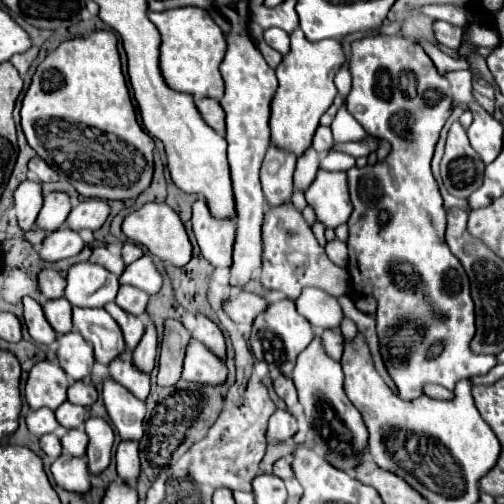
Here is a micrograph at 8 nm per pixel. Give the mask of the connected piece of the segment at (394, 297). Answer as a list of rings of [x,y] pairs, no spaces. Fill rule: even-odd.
[[[366,37],[352,43],[350,57],[352,71],[352,91],[346,97],[346,107],[354,115],[354,119],[364,127],[368,135],[384,137],[390,141],[392,151],[388,159],[376,165],[376,171],[366,171],[366,175],[358,177],[358,181],[348,181],[348,191],[352,193],[354,211],[348,221],[350,239],[348,239],[348,273],[356,293],[372,295],[378,301],[376,321],[378,321],[378,337],[380,351],[386,363],[390,377],[394,379],[398,393],[402,399],[414,399],[422,395],[422,387],[426,383],[436,383],[446,389],[454,389],[460,379],[486,375],[498,361],[494,355],[474,355],[470,351],[470,341],[474,337],[474,301],[470,297],[468,275],[460,261],[450,253],[444,243],[446,231],[446,211],[442,205],[442,197],[436,185],[436,179],[430,171],[430,161],[434,155],[434,145],[438,135],[452,113],[452,105],[456,101],[468,101],[470,111],[474,115],[474,123],[468,129],[468,138],[474,151],[488,165],[492,163],[502,149],[502,125],[490,113],[486,113],[472,99],[472,75],[470,73],[446,73],[440,75],[426,55],[426,51],[412,43],[406,37]],[[400,113],[406,113],[410,119],[400,119]],[[390,211],[392,221],[386,227],[378,225],[378,213]],[[442,341],[444,351],[438,357],[428,359],[426,347]]]

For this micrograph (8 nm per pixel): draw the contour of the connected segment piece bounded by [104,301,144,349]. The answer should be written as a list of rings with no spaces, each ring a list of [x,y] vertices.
[[[114,301],[108,303],[104,309],[106,309],[106,311],[116,319],[116,323],[122,327],[126,347],[128,347],[128,349],[134,349],[134,347],[138,345],[138,341],[142,339],[142,335],[144,335],[144,319],[140,319],[140,317],[136,317],[136,315],[128,315],[128,313],[122,311]]]

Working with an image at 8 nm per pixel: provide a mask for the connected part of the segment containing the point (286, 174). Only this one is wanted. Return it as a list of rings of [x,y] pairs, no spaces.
[[[268,147],[262,163],[262,189],[270,207],[288,203],[292,197],[292,175],[296,167],[296,157],[288,151]]]

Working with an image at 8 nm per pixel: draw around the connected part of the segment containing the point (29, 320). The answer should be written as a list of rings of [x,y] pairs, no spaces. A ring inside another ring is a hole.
[[[24,297],[24,321],[26,321],[26,327],[28,327],[30,337],[36,343],[50,345],[56,339],[54,329],[50,327],[50,323],[44,317],[42,305],[38,301],[34,301],[32,297]]]

